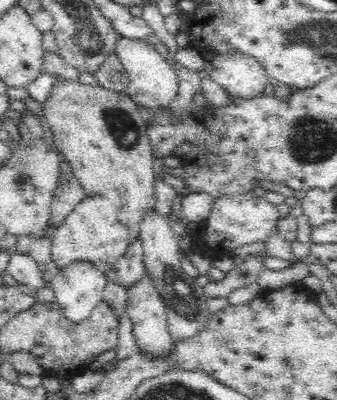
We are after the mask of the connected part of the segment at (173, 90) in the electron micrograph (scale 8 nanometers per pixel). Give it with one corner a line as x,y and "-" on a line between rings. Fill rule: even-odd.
120,36
115,47
114,53
120,58
124,69
128,72
129,84
126,93
140,106
148,109
158,110
166,109
174,105
176,95
178,95
178,76
174,67
168,64
160,53
154,48
154,45
144,39
128,39

